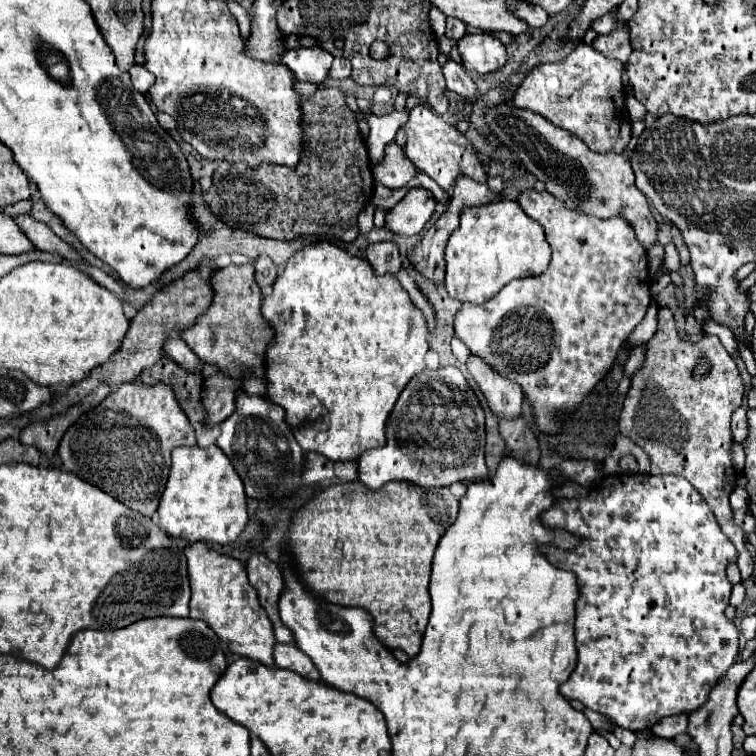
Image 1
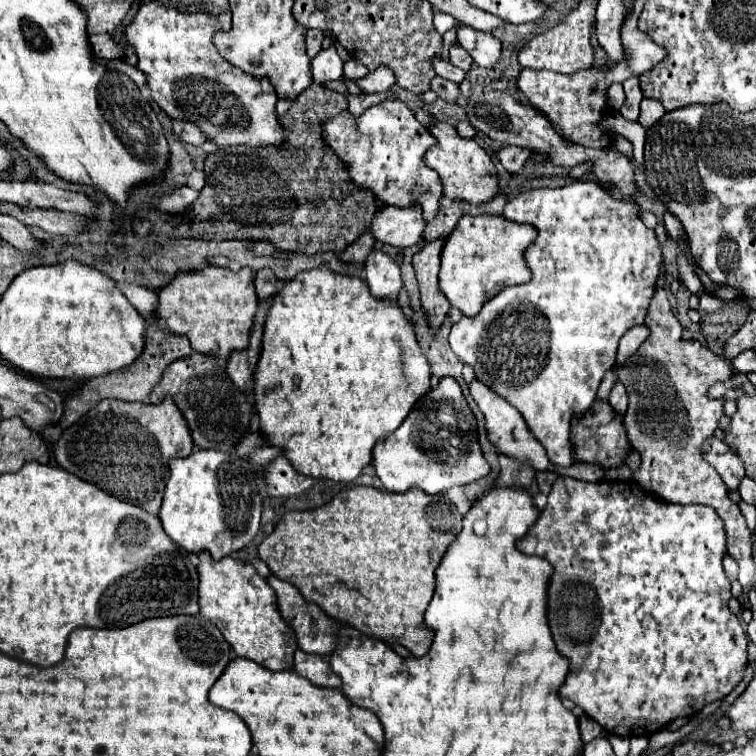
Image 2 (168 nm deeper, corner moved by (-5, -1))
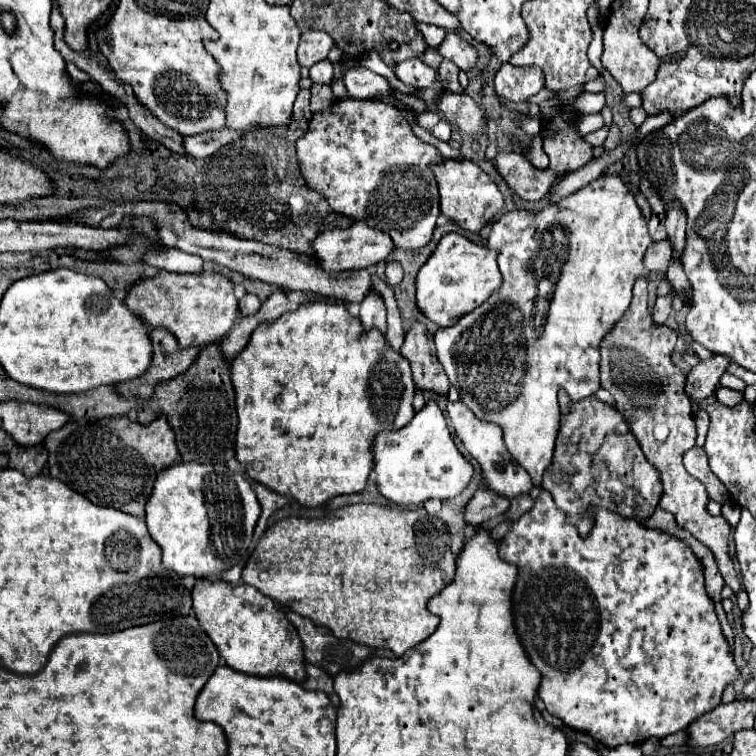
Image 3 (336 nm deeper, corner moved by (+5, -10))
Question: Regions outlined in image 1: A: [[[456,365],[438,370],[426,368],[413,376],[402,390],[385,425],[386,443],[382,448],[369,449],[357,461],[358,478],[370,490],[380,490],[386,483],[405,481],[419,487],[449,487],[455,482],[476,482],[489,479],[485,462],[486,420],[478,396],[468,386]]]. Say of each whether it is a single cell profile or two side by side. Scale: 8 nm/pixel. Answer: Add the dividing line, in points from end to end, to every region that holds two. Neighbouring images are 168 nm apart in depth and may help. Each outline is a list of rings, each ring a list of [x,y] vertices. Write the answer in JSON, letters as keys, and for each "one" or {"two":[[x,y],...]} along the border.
{"A":"one"}

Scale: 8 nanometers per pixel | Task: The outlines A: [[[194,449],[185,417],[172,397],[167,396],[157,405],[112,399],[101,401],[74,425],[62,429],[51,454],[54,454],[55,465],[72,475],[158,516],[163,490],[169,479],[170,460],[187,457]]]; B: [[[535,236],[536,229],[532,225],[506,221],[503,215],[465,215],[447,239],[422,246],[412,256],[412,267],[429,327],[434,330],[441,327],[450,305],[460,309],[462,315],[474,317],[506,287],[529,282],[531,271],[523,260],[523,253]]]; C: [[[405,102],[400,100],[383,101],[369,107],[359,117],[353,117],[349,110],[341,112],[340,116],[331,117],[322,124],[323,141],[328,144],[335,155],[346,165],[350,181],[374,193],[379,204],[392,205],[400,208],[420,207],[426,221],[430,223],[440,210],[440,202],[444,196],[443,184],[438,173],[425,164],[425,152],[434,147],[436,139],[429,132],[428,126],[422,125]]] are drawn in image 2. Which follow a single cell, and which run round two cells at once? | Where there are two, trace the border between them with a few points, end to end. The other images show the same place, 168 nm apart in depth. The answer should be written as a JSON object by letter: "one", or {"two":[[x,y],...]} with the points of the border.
{"A":"one","B":{"two":[[444,240],[440,250],[437,279],[440,292],[450,304]]},"C":"one"}

